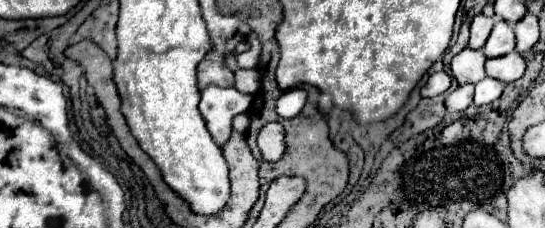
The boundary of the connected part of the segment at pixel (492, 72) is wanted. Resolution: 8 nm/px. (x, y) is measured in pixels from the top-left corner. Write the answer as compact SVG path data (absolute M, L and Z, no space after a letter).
M516 51L502 55L502 57L486 59L486 75L494 77L498 81L504 81L504 83L520 79L524 75L524 69L526 69L526 63L524 63L522 55Z

